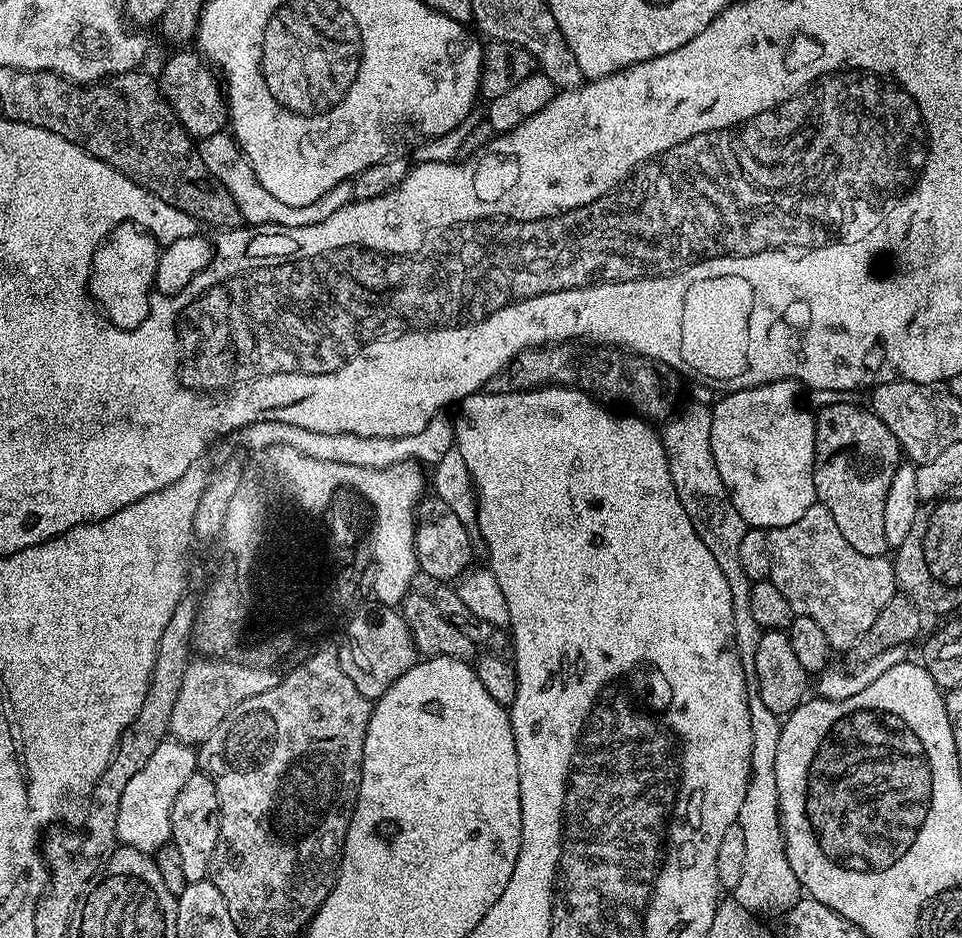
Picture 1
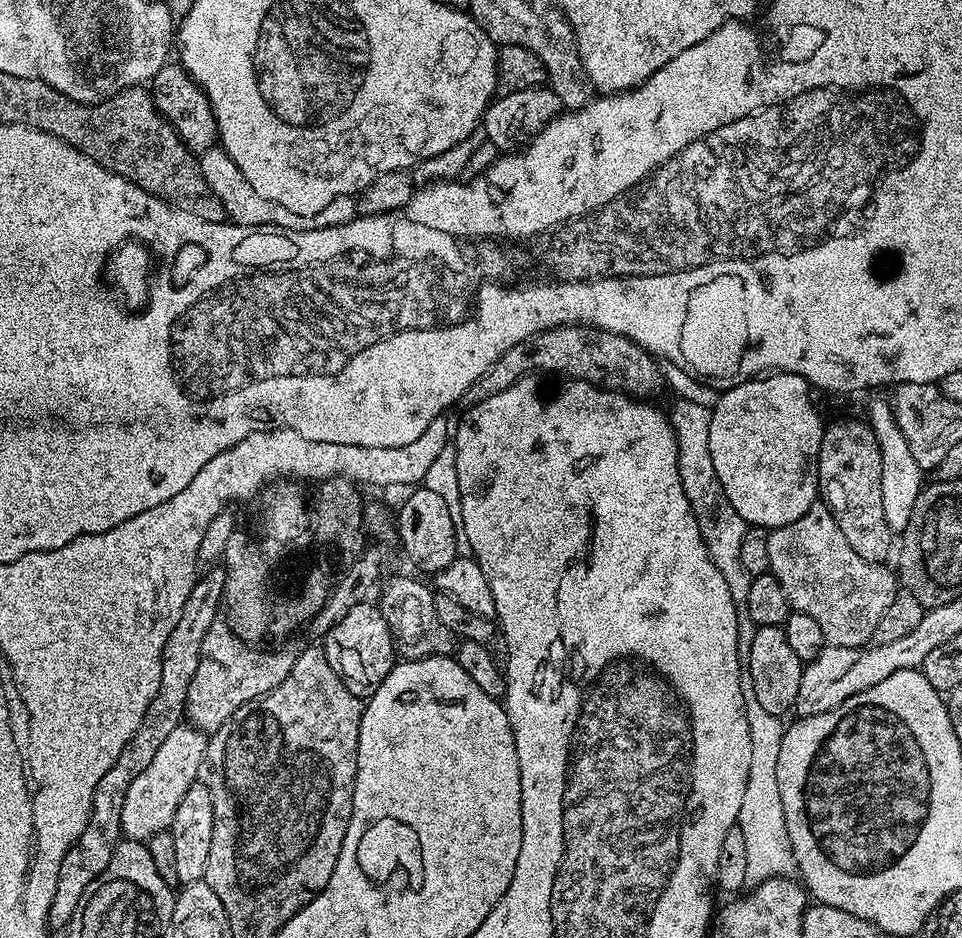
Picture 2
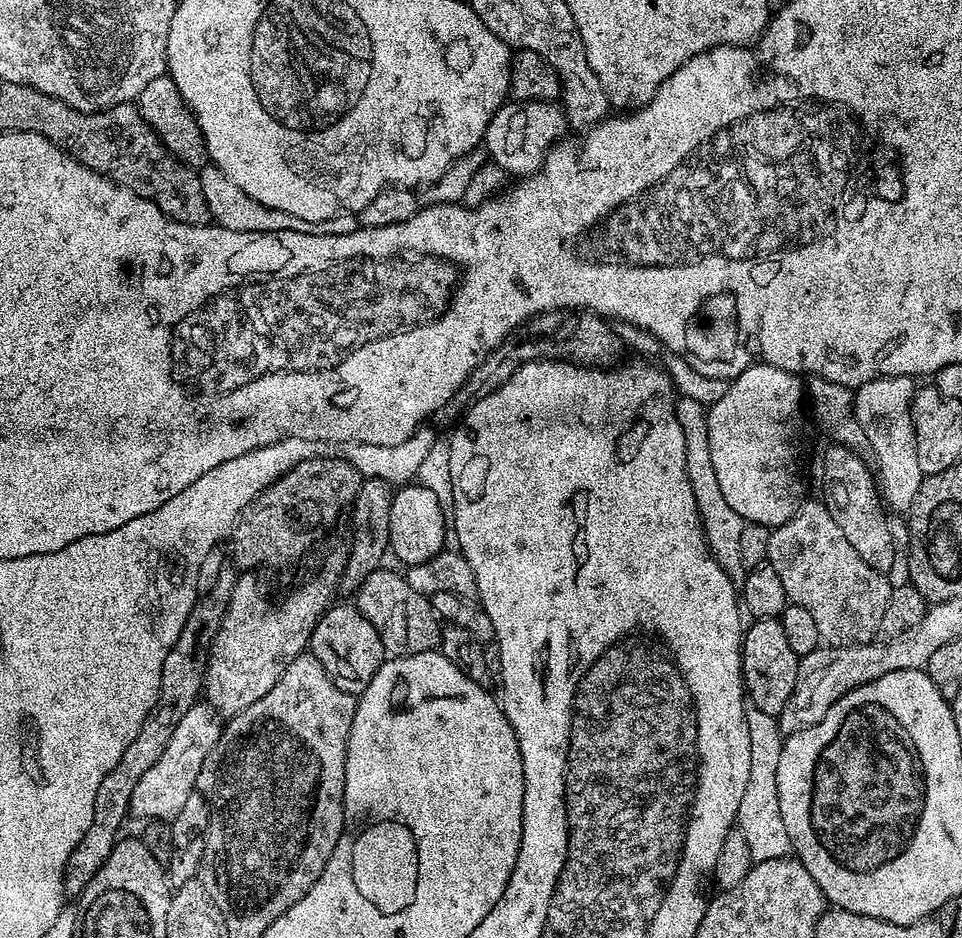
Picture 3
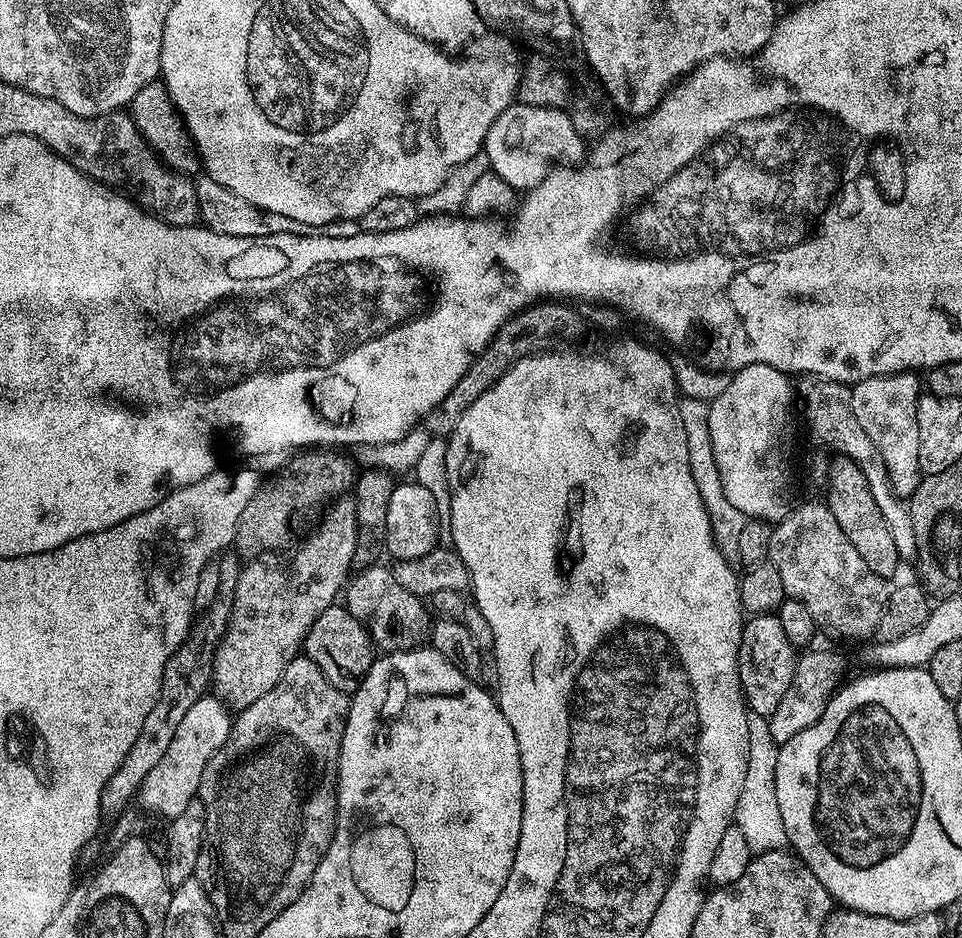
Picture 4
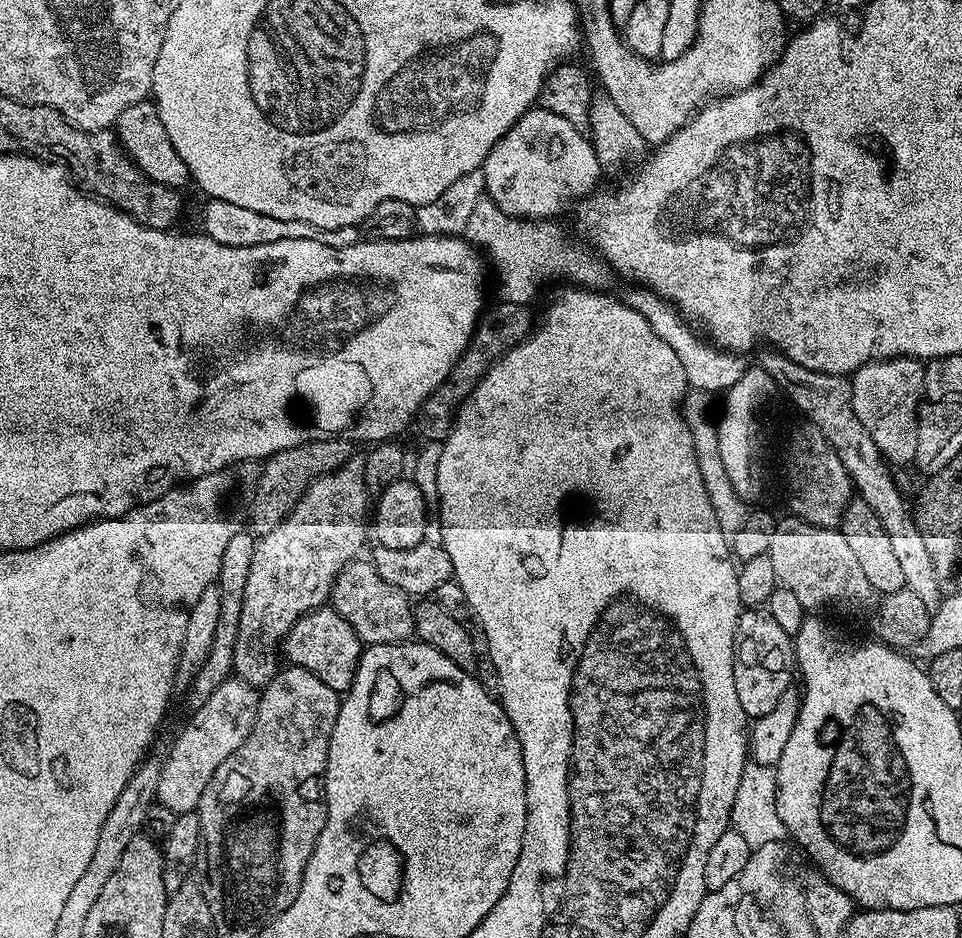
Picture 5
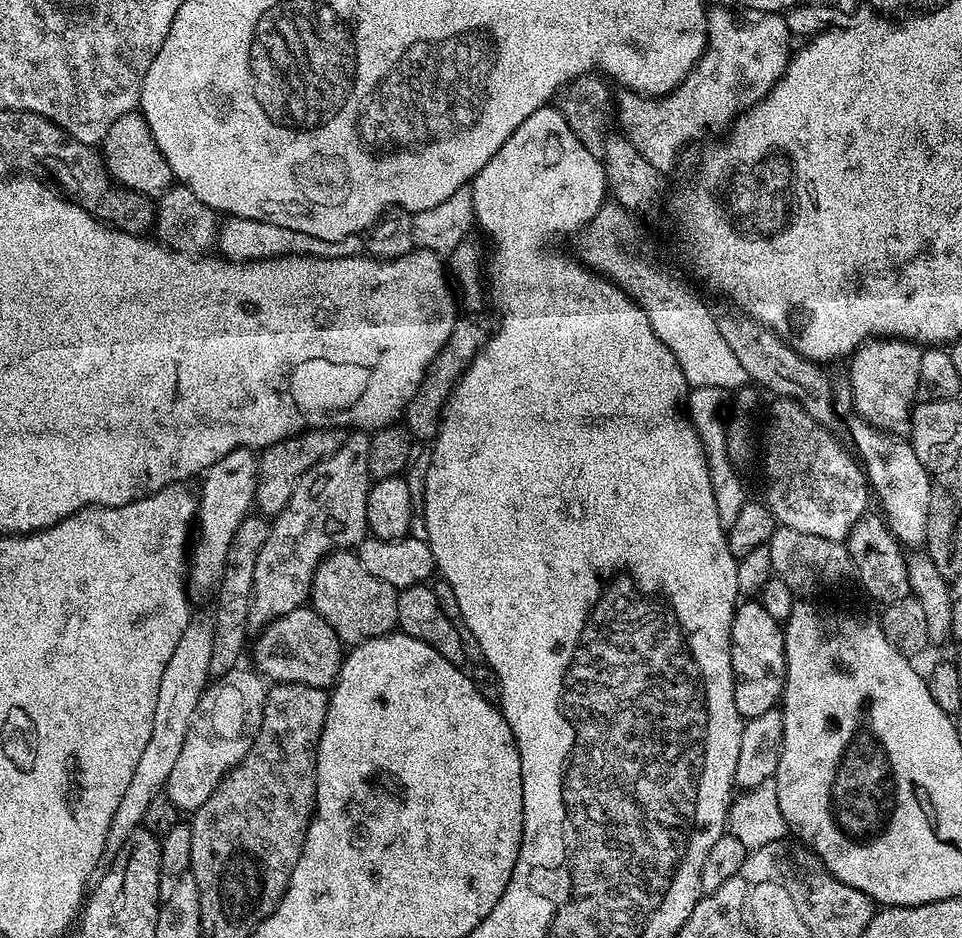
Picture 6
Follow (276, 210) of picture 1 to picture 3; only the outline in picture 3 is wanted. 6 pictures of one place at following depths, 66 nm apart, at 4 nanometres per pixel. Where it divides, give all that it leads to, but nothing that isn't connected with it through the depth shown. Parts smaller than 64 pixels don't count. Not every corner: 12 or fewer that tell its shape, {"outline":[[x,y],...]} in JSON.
{"outline":[[215,166],[199,169],[203,207],[217,228],[337,236],[358,227],[346,211],[302,222],[238,190]]}

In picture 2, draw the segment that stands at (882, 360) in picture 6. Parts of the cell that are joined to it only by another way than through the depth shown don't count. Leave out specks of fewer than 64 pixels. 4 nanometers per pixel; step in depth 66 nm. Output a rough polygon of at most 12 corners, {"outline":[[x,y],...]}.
{"outline":[[887,399],[866,423],[882,454],[882,511],[903,534],[925,473],[910,454]]}

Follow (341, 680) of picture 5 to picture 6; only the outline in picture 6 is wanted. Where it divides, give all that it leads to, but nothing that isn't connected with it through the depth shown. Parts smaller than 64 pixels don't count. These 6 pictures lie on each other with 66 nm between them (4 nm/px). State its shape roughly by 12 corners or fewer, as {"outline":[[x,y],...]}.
{"outline":[[311,606],[265,624],[254,668],[325,690],[346,652]]}

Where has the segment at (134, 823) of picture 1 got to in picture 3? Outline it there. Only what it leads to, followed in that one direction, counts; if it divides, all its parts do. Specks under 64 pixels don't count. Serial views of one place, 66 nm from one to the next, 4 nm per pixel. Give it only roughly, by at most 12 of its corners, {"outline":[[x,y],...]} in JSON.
{"outline":[[198,702],[134,786],[131,815],[170,822],[197,791],[222,720]]}

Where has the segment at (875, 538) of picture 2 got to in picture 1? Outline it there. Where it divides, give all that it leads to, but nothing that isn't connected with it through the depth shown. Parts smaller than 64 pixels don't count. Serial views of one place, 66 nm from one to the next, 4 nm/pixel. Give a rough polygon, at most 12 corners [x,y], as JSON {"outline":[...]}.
{"outline":[[871,407],[815,413],[816,499],[858,554],[889,551],[898,438]]}

